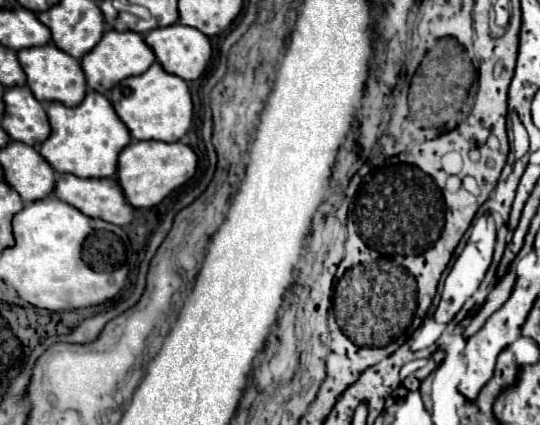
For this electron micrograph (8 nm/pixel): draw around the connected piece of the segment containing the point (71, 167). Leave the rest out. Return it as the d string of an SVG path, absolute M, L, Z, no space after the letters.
M90 90L84 102L74 108L68 108L60 102L50 102L46 112L52 134L40 146L40 154L58 174L74 174L80 178L108 178L116 174L118 154L132 142L132 136L104 94Z

